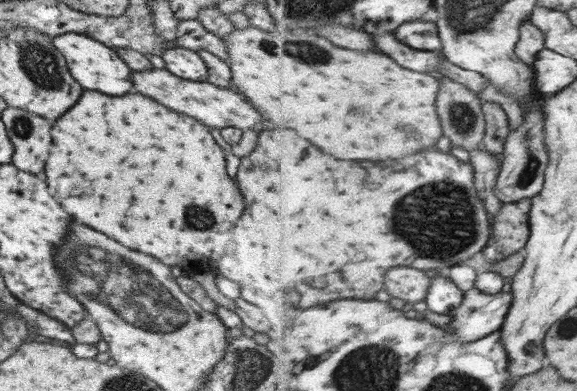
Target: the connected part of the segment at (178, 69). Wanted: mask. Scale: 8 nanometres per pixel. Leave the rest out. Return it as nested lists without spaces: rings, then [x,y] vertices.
[[[179,46],[164,49],[160,55],[173,75],[189,81],[207,82],[208,69],[201,56]]]

